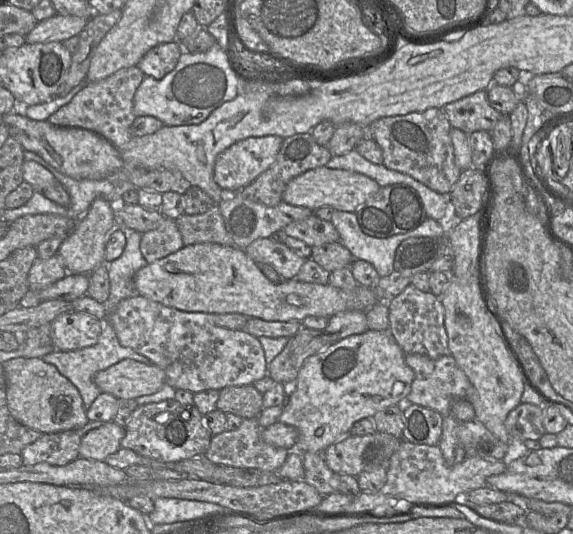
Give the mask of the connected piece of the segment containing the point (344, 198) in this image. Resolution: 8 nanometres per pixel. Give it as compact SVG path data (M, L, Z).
M320 166L293 178L286 185L282 201L290 205L309 208L312 211L329 206L339 211L356 212L358 207L380 188L381 186L375 180L364 174Z

